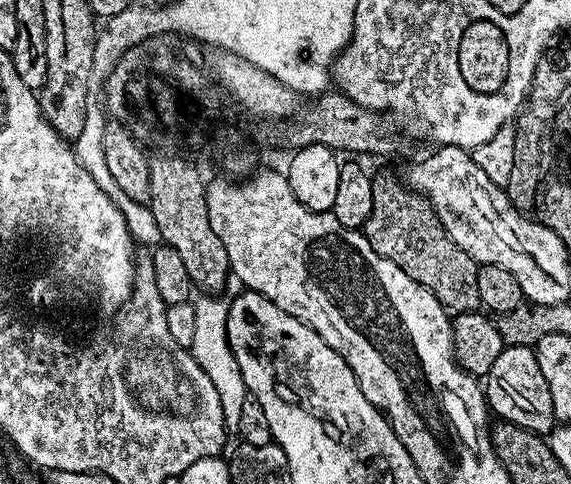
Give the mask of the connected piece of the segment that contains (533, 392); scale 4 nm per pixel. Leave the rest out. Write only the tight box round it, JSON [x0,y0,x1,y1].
[483,345,555,435]

